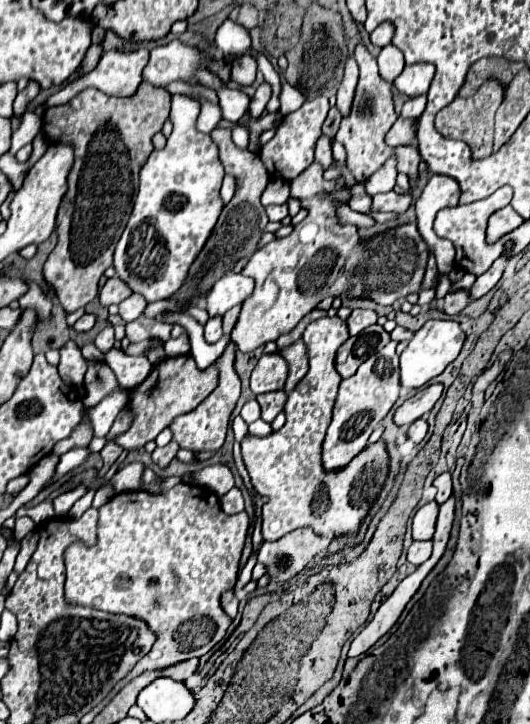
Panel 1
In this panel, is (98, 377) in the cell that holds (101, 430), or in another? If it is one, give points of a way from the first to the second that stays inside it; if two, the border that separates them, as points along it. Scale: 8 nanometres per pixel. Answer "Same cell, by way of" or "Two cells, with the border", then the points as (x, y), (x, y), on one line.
Two cells, with the border (87, 412), (89, 409), (93, 409), (93, 407), (96, 407), (110, 392), (113, 392), (116, 388), (119, 387)

